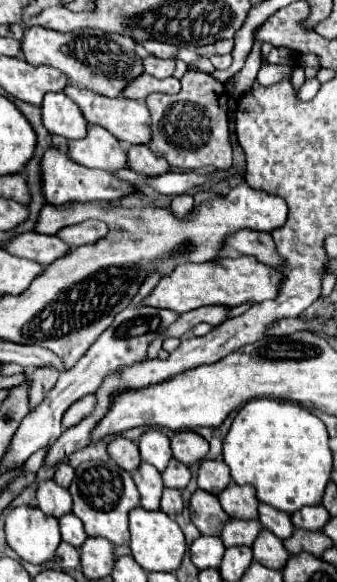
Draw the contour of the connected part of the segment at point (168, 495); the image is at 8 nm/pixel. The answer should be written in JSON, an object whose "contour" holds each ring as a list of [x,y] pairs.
{"contour":[[[164,489],[162,493],[162,501],[160,501],[160,509],[166,515],[176,515],[182,511],[182,497],[178,489]]]}

